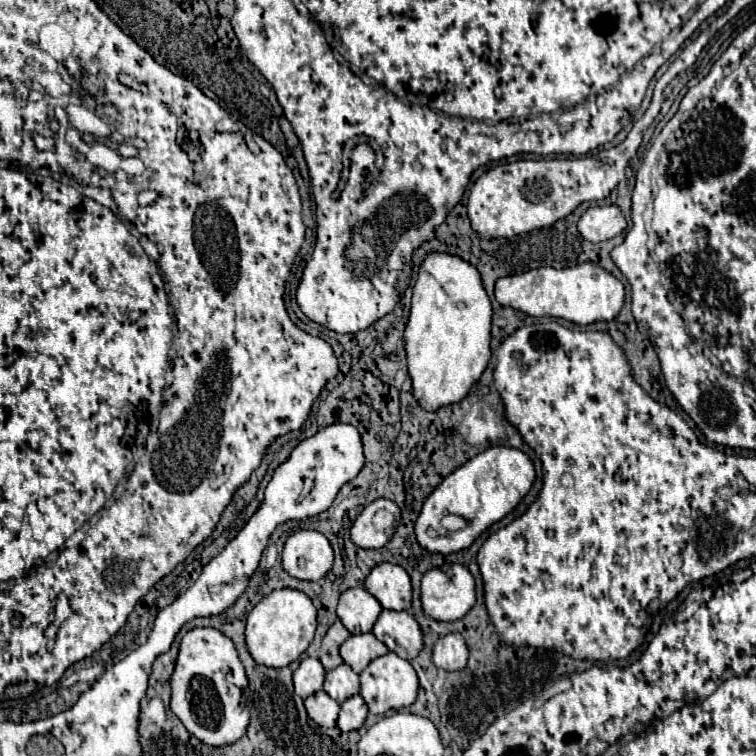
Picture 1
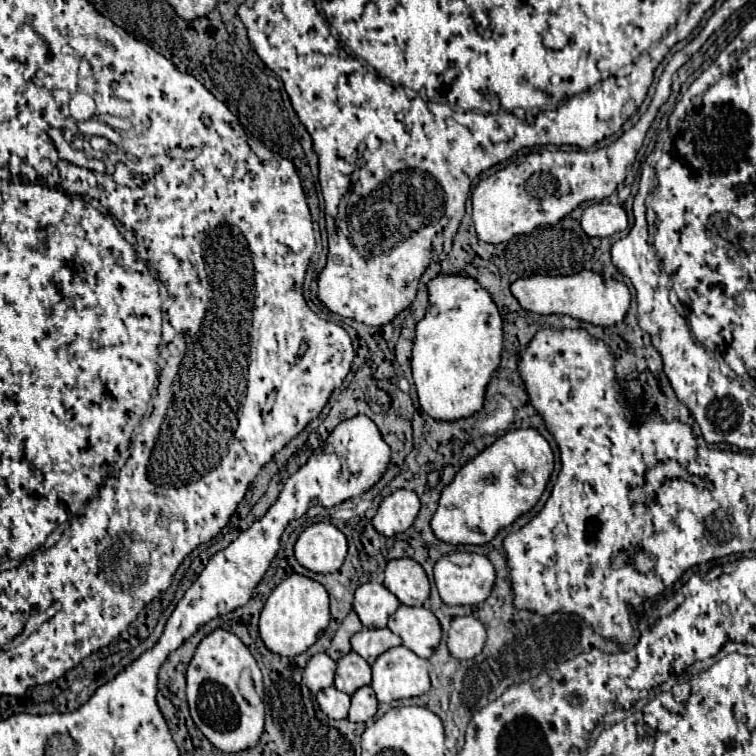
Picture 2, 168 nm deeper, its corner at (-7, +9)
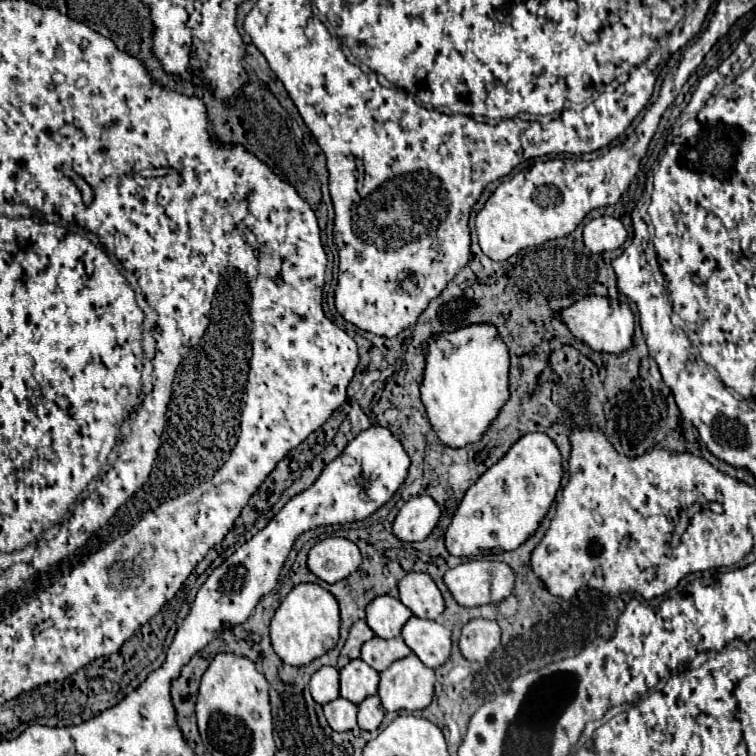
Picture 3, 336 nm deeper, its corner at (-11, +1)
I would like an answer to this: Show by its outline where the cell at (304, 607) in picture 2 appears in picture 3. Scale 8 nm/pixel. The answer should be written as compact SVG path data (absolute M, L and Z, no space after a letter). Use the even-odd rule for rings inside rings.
M300 583L276 609L270 623L270 641L284 663L304 667L338 643L338 629L340 615L334 595L316 583Z

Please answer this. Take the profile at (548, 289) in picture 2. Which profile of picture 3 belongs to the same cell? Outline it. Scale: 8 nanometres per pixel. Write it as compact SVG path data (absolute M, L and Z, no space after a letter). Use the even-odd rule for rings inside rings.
M588 295L584 299L578 299L576 303L572 303L572 307L566 307L564 311L556 311L556 319L560 319L576 339L588 343L596 351L620 353L632 345L634 315L632 315L632 309L628 303L620 303L620 307L612 307L608 297Z

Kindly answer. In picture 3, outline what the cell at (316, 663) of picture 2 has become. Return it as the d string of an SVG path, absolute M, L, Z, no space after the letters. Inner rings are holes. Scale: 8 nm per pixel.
M320 667L310 679L310 693L316 703L324 705L340 697L338 693L338 669L336 667Z

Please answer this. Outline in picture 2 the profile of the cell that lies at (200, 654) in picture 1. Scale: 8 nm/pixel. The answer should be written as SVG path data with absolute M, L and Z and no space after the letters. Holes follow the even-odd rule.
M216 629L214 633L206 635L200 641L192 657L192 663L188 665L186 671L186 679L188 679L186 695L188 695L190 715L196 727L204 733L204 737L224 753L238 753L252 749L260 741L260 735L264 733L264 707L254 707L246 703L238 691L238 679L244 671L250 671L252 685L254 689L258 689L262 697L264 683L256 659L236 635L224 629Z

